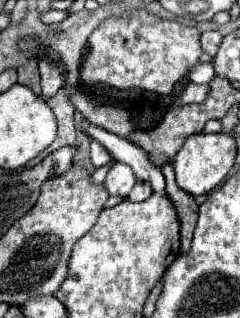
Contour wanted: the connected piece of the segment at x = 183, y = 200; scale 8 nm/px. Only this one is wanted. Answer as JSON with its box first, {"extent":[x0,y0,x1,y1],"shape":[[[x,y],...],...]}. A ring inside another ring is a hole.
{"extent":[162,161,198,255],"shape":[[[166,161],[162,165],[162,173],[166,179],[166,193],[172,199],[176,213],[178,213],[178,221],[180,221],[180,255],[186,255],[190,251],[192,245],[192,235],[194,235],[194,227],[198,221],[198,205],[194,201],[192,195],[188,195],[186,191],[182,191],[176,181],[174,181],[174,167],[170,161]]]}

